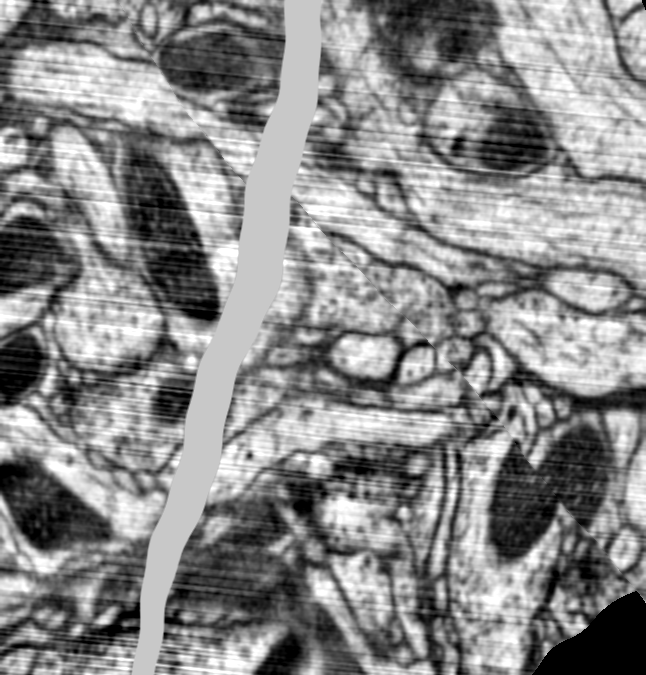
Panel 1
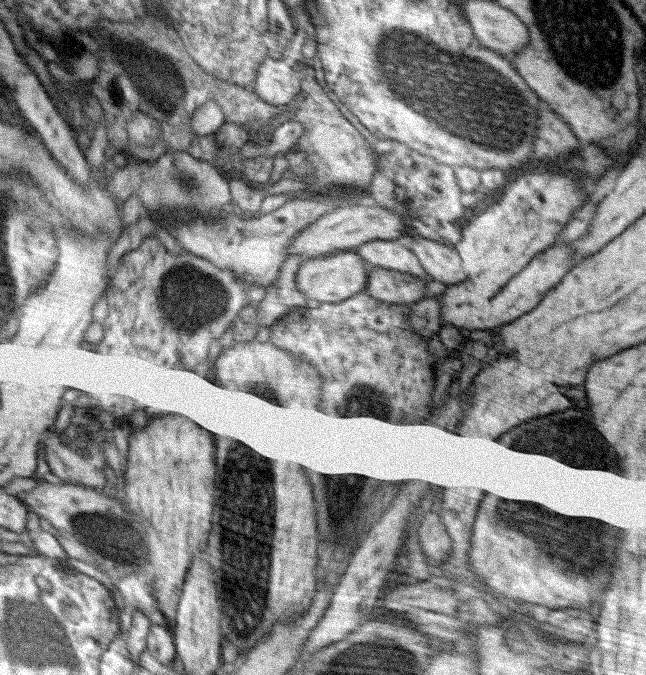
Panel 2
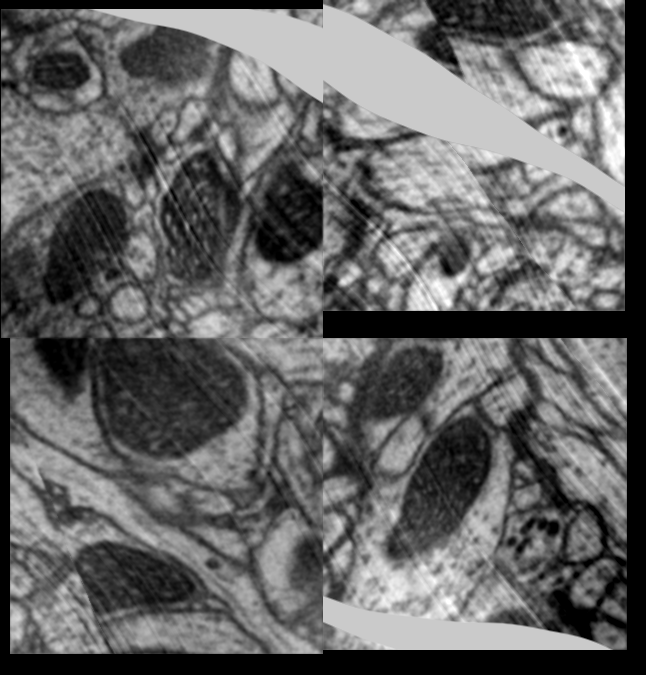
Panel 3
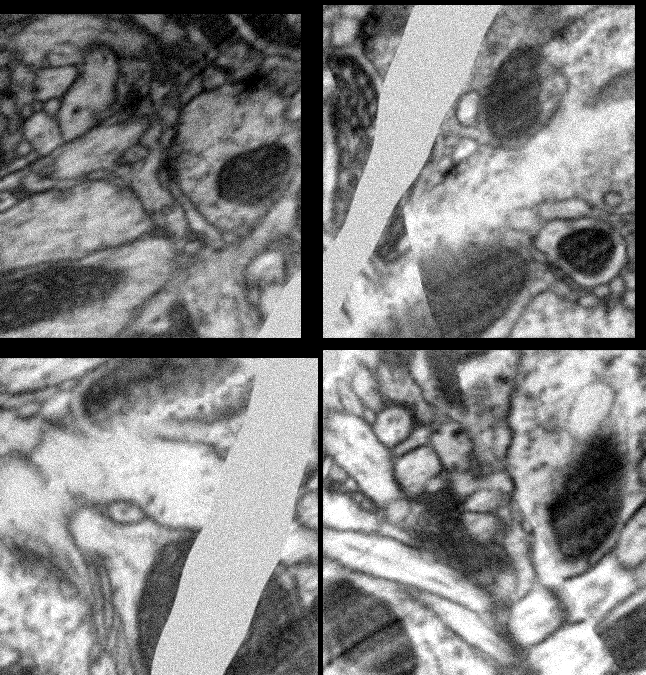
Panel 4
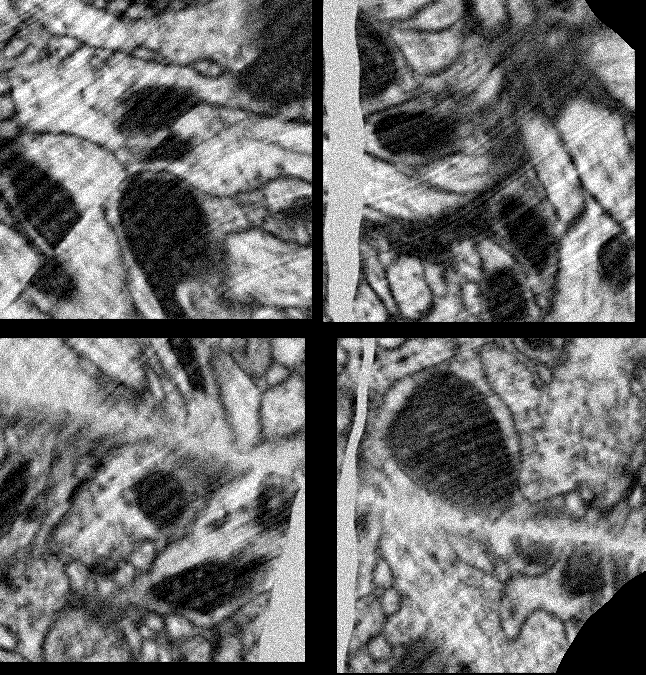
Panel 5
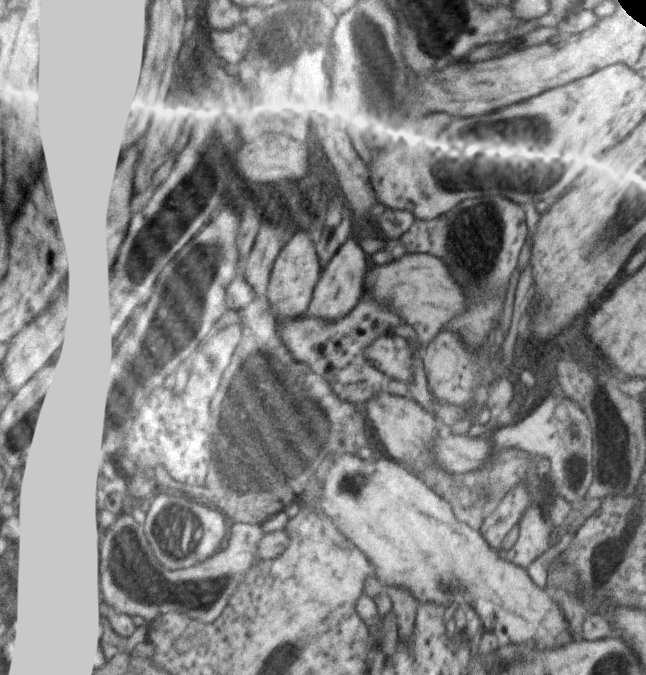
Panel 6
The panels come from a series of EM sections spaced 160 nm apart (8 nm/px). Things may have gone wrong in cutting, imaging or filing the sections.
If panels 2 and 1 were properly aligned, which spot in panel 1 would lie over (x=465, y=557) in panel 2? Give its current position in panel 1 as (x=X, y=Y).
(x=407, y=131)

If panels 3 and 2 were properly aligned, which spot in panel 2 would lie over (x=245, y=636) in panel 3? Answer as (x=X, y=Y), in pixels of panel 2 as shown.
(x=295, y=633)

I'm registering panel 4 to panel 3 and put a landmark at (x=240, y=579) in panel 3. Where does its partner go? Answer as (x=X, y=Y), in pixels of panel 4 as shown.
(x=50, y=438)

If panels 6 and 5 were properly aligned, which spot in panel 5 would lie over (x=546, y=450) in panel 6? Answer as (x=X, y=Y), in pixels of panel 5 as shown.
(x=92, y=467)

